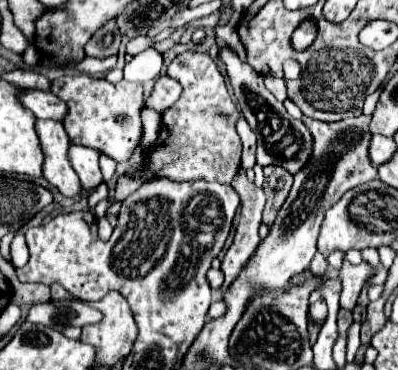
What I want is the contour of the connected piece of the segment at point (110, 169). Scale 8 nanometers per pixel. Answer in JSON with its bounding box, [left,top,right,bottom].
[100,156,116,182]

